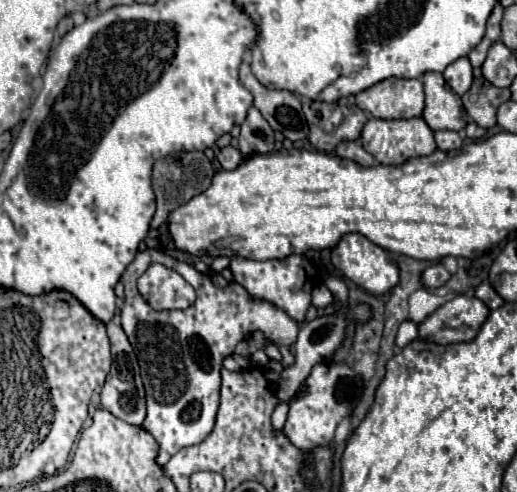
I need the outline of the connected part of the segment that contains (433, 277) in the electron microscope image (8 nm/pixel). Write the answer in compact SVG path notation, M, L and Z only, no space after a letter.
M442 261L430 265L430 267L422 273L422 283L424 283L426 287L440 287L440 285L444 285L448 279L450 279L450 273L448 273L448 269L444 267Z

